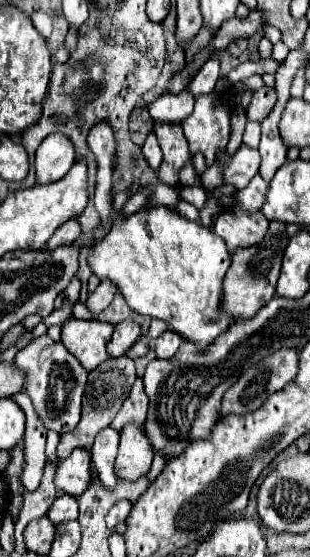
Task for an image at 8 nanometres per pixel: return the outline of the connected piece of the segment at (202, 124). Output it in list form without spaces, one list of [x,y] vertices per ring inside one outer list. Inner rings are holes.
[[[207,94],[195,98],[193,114],[181,122],[191,156],[195,152],[203,152],[207,166],[213,164],[217,150],[225,150],[229,142],[229,116],[229,100],[223,102],[219,110],[211,110],[211,98],[207,98]]]

